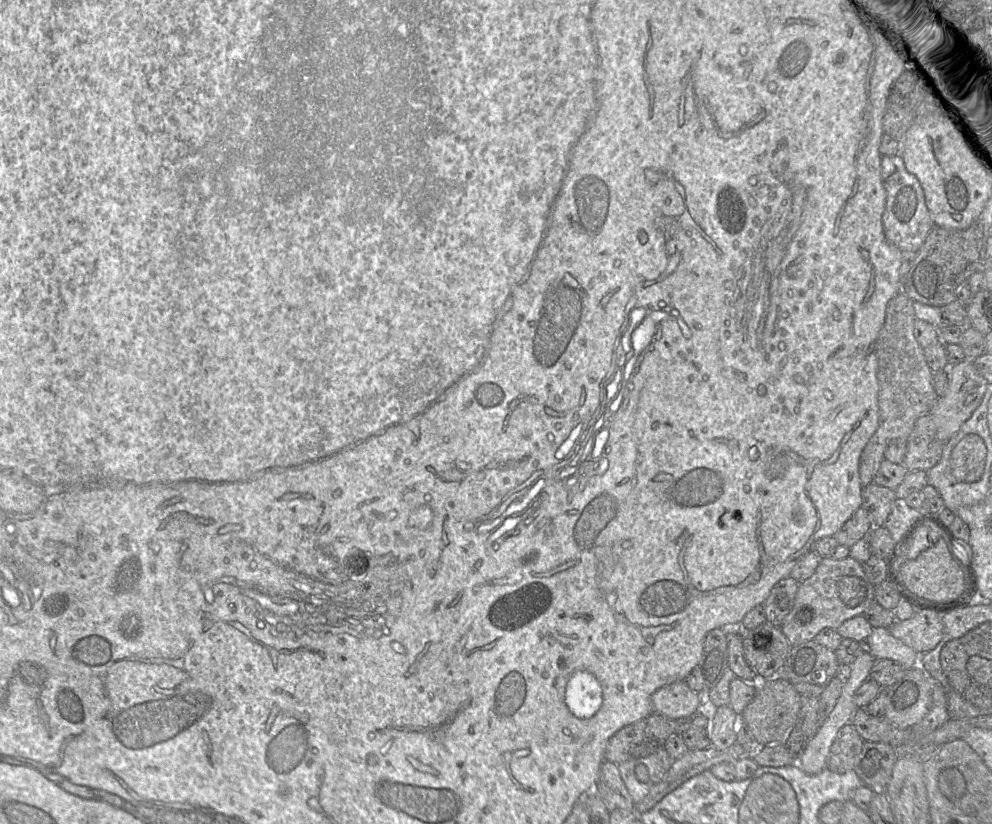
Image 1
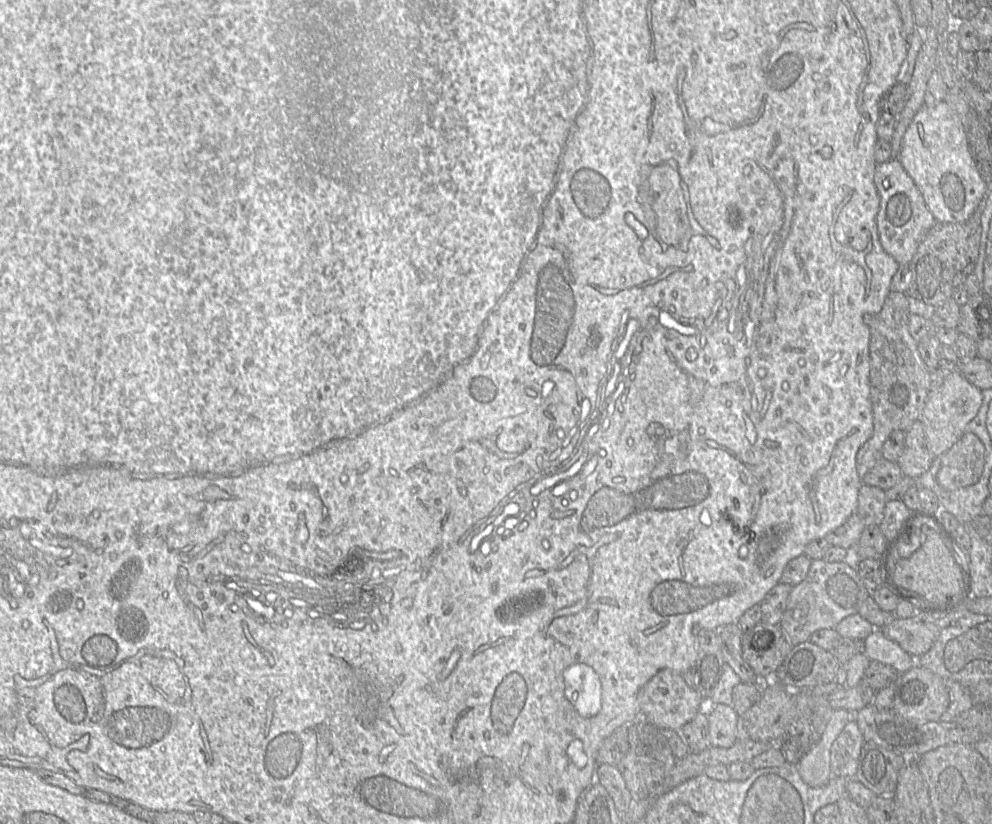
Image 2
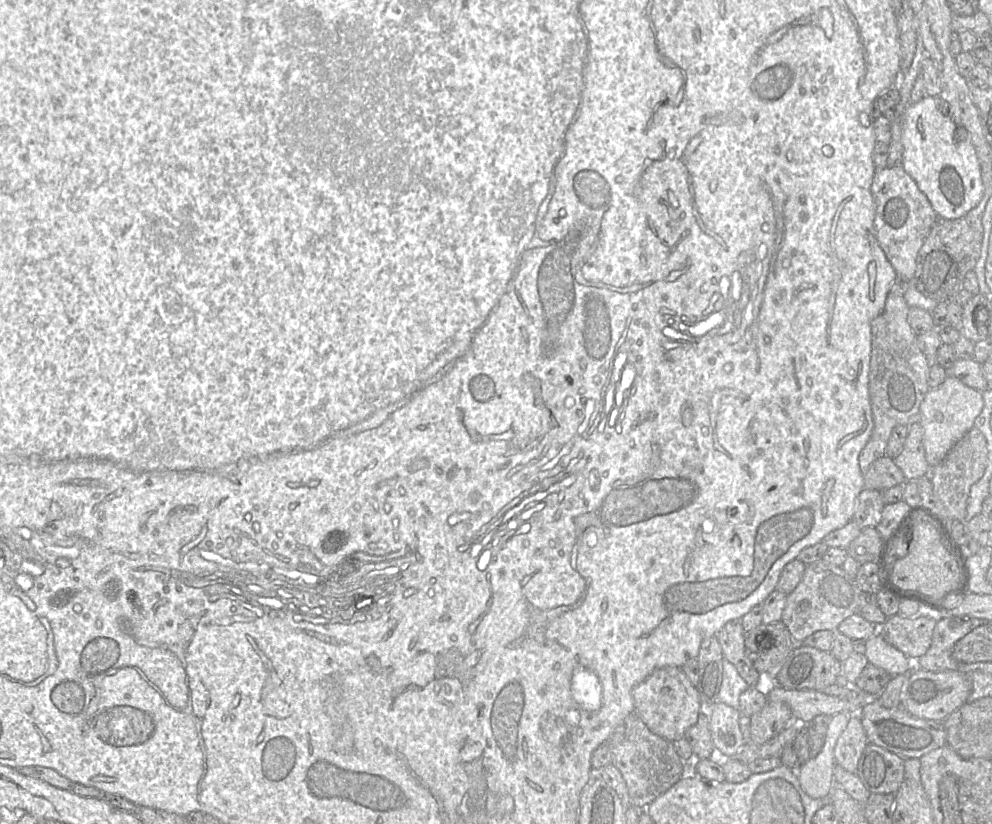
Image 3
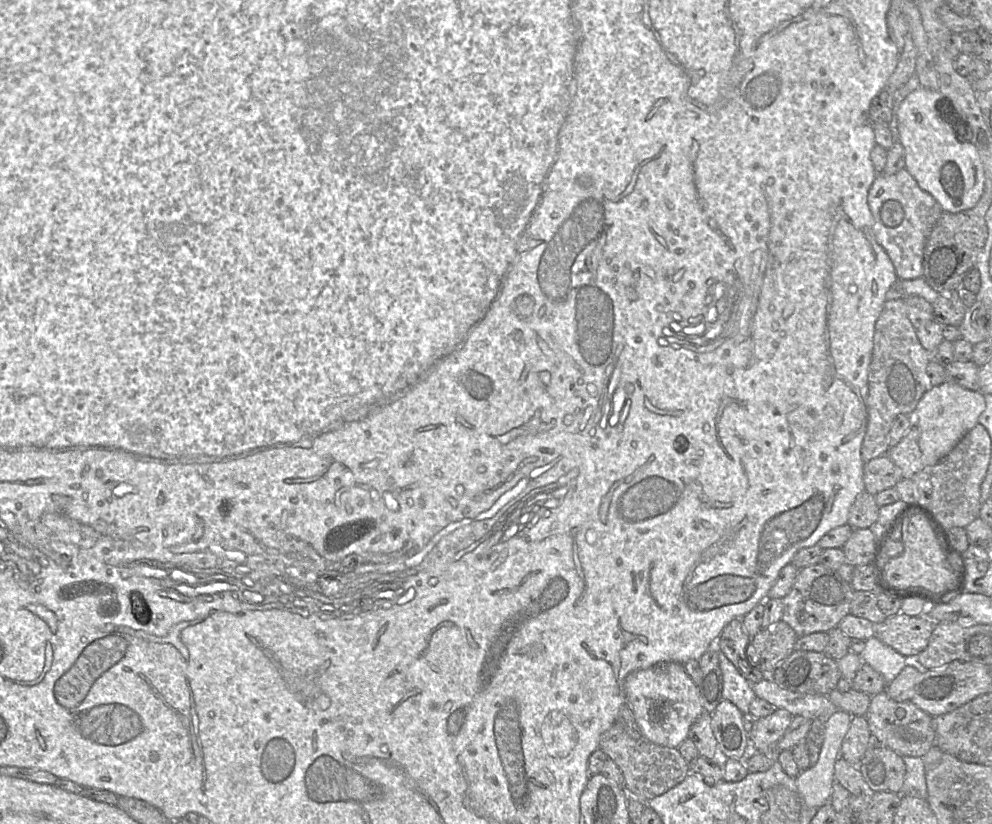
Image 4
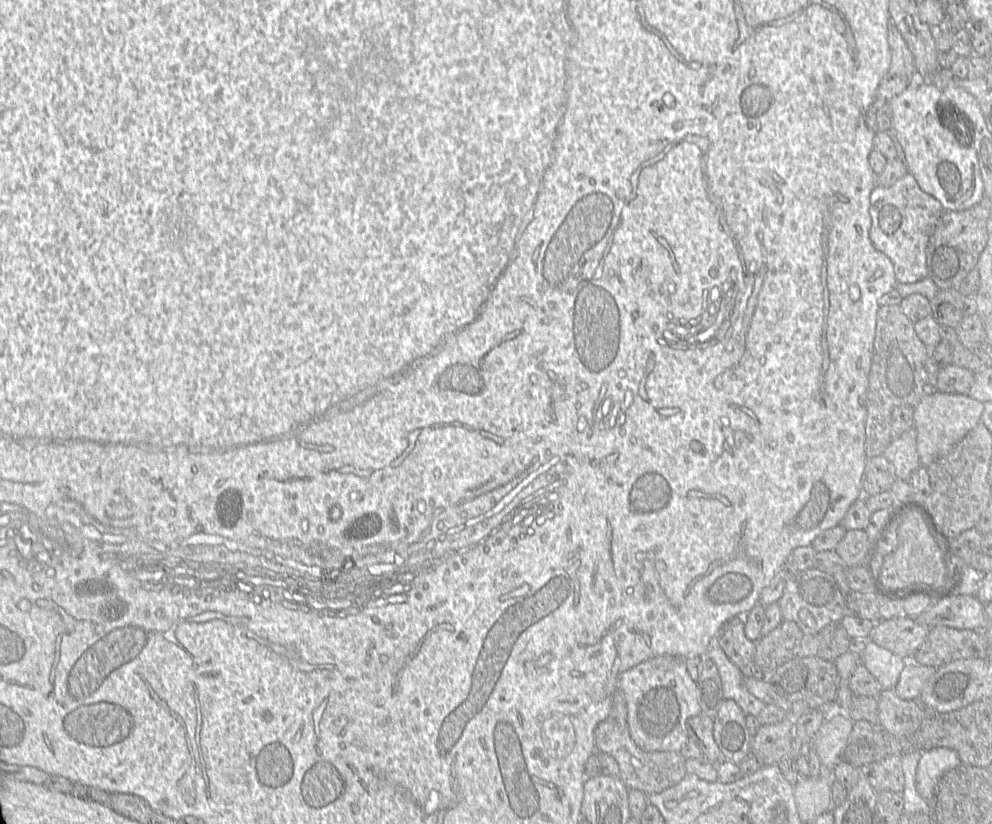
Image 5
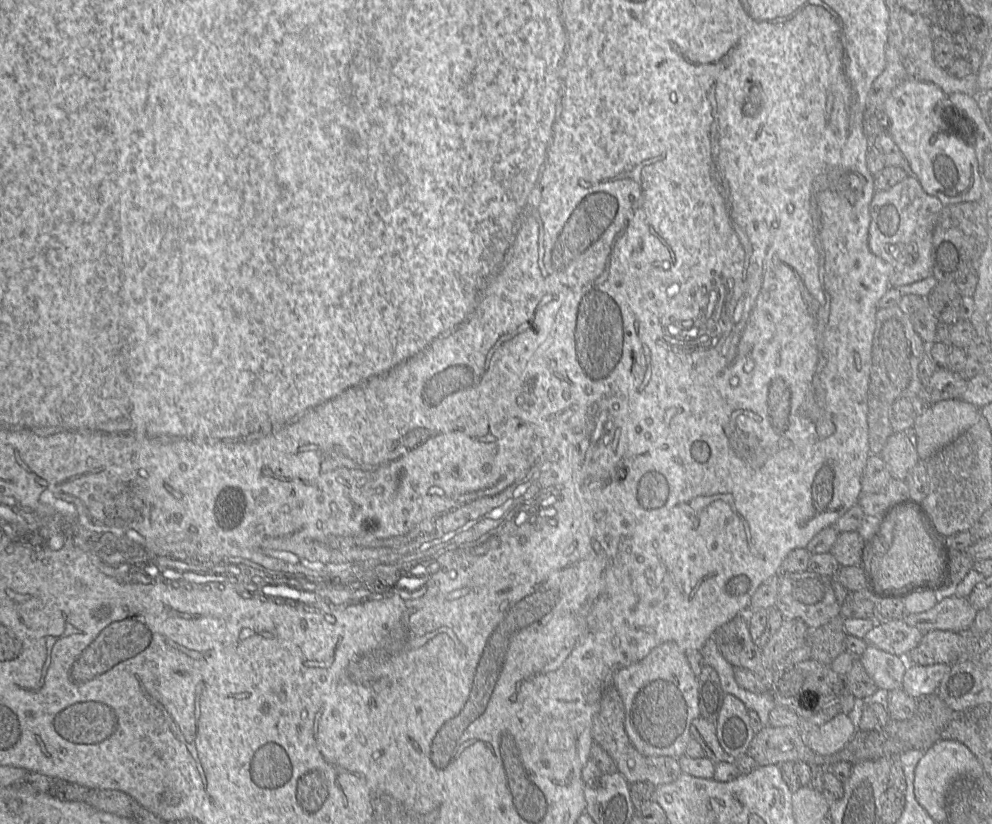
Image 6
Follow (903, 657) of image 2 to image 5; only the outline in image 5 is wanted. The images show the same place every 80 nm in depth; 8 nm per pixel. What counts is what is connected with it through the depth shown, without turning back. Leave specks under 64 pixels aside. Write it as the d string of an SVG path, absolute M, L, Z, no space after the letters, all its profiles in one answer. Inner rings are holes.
M872 640L866 641L866 647L861 655L861 663L878 680L882 690L894 690L907 662L907 659Z

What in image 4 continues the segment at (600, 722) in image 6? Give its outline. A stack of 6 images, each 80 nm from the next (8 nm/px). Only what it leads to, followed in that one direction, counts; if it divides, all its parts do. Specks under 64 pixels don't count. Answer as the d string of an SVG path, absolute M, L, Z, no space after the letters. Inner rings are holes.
M627 702L620 709L613 725L601 735L599 748L621 770L628 799L636 799L642 803L647 803L667 792L690 773L689 762L683 758L677 748L652 743L642 735Z

